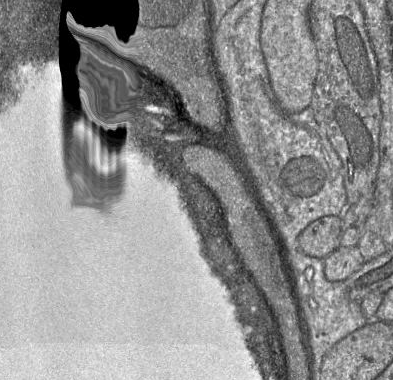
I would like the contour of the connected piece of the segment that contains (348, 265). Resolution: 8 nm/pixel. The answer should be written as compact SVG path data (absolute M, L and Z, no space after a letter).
M339 246L323 261L329 281L346 281L365 262L358 246Z

